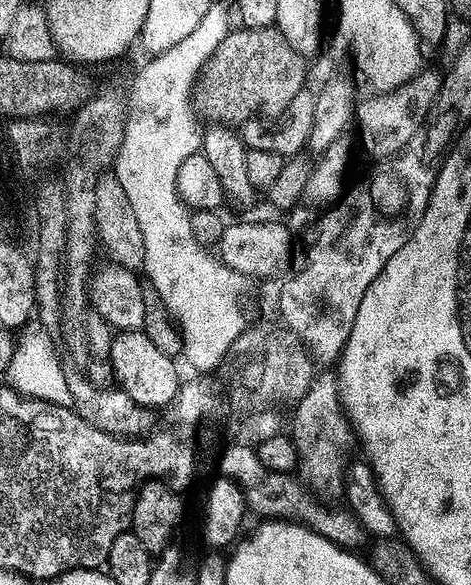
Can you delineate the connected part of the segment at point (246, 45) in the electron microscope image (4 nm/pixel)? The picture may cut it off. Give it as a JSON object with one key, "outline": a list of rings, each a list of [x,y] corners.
{"outline":[[[277,26],[231,29],[198,74],[194,110],[210,125],[241,125],[259,117],[275,119],[307,86],[306,63],[284,41]]]}

